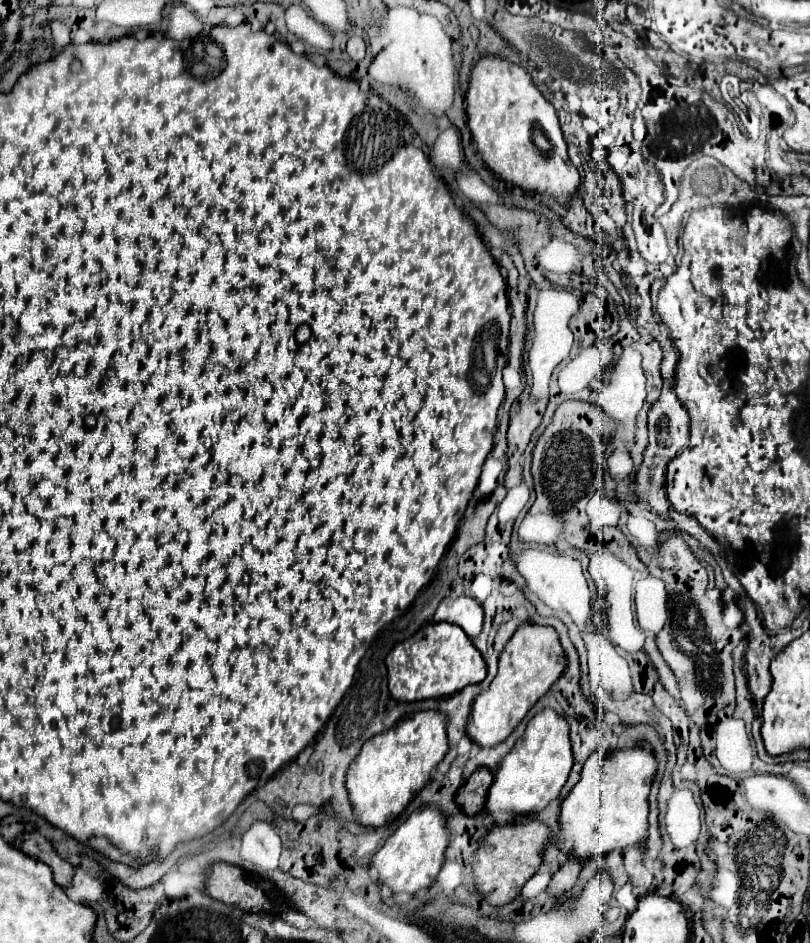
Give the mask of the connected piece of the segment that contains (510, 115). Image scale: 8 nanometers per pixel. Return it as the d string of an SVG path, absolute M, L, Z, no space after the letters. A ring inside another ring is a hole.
M484 54L480 56L470 72L470 86L466 92L466 114L468 114L468 128L472 132L472 138L478 146L478 154L482 156L482 160L488 164L488 168L500 176L502 180L520 186L526 192L548 192L550 196L554 196L556 200L560 200L562 204L566 204L570 200L570 196L574 194L580 176L578 170L570 164L568 154L566 154L566 142L562 138L562 130L556 118L556 112L552 108L552 104L540 94L540 90L534 86L530 74L518 66L512 64L508 60L502 60L500 56L492 56L492 54ZM534 130L542 132L542 136L548 140L550 148L548 150L540 150L534 144Z

